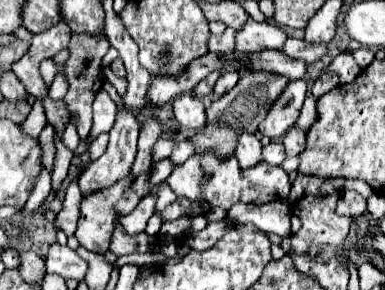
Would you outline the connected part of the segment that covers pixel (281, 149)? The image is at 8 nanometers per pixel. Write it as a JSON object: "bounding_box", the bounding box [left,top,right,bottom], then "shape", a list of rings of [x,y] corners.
{"bounding_box":[263,142,285,166],"shape":[[[271,142],[271,144],[267,144],[265,148],[263,148],[263,158],[265,158],[265,162],[267,164],[271,164],[271,166],[281,166],[283,164],[283,160],[285,160],[285,146],[281,144],[281,142]]]}

